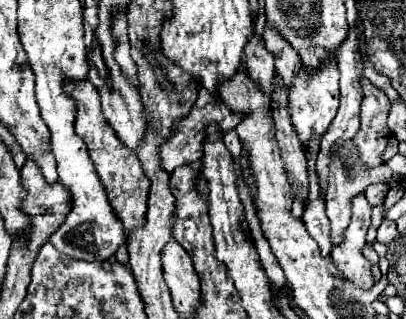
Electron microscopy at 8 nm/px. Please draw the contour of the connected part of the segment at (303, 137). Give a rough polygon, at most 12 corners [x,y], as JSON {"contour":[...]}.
{"contour":[[304,67],[288,95],[292,127],[304,147],[320,139],[340,99],[338,67],[312,81]]}

